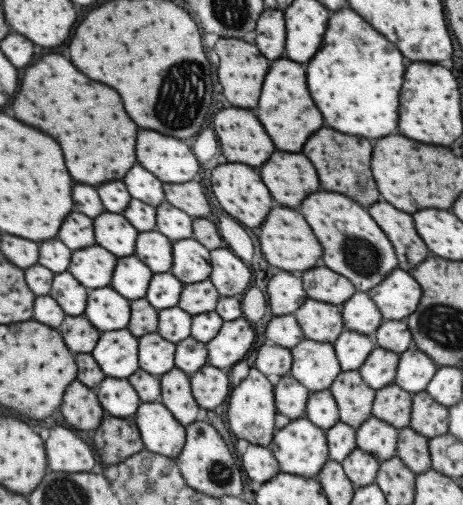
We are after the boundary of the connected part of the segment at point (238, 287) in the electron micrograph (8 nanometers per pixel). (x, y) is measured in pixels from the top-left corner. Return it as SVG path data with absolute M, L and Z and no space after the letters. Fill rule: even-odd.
M216 248L209 251L211 274L208 280L214 285L220 297L234 296L248 288L250 270L234 256L228 248Z

